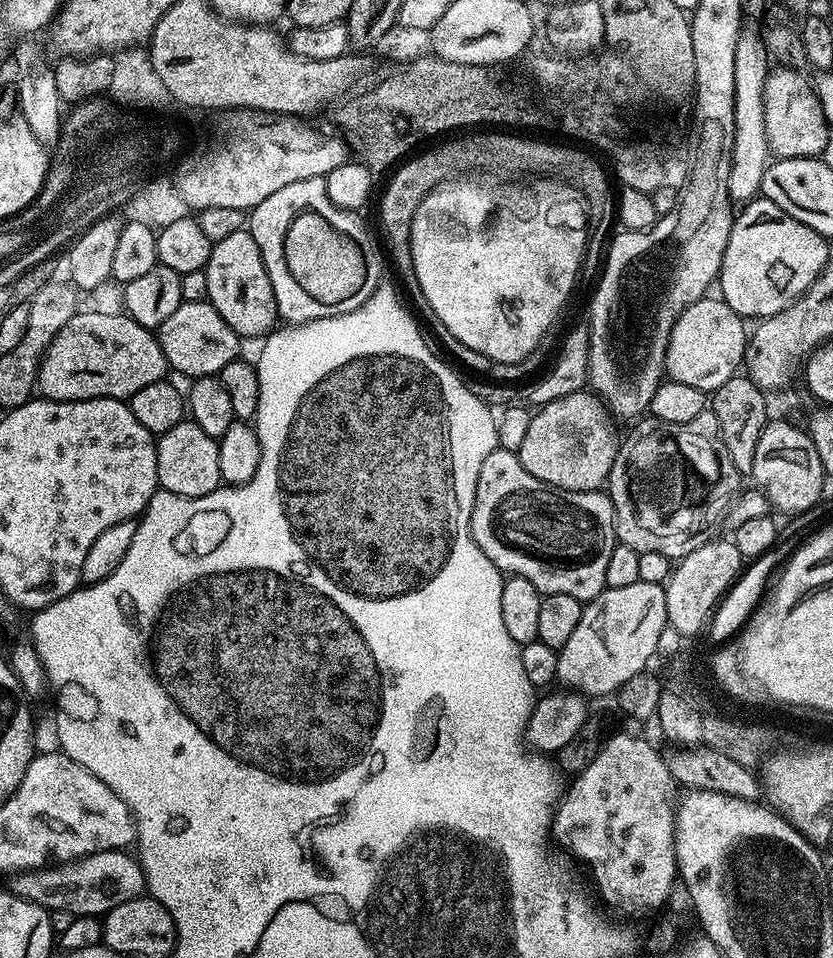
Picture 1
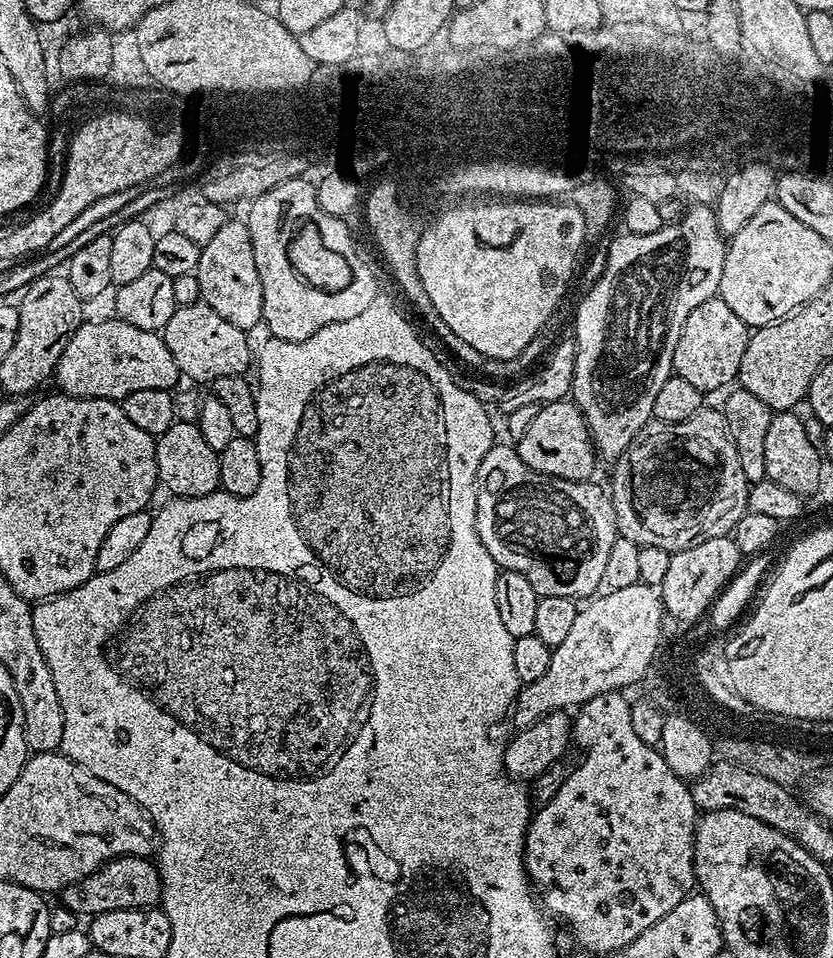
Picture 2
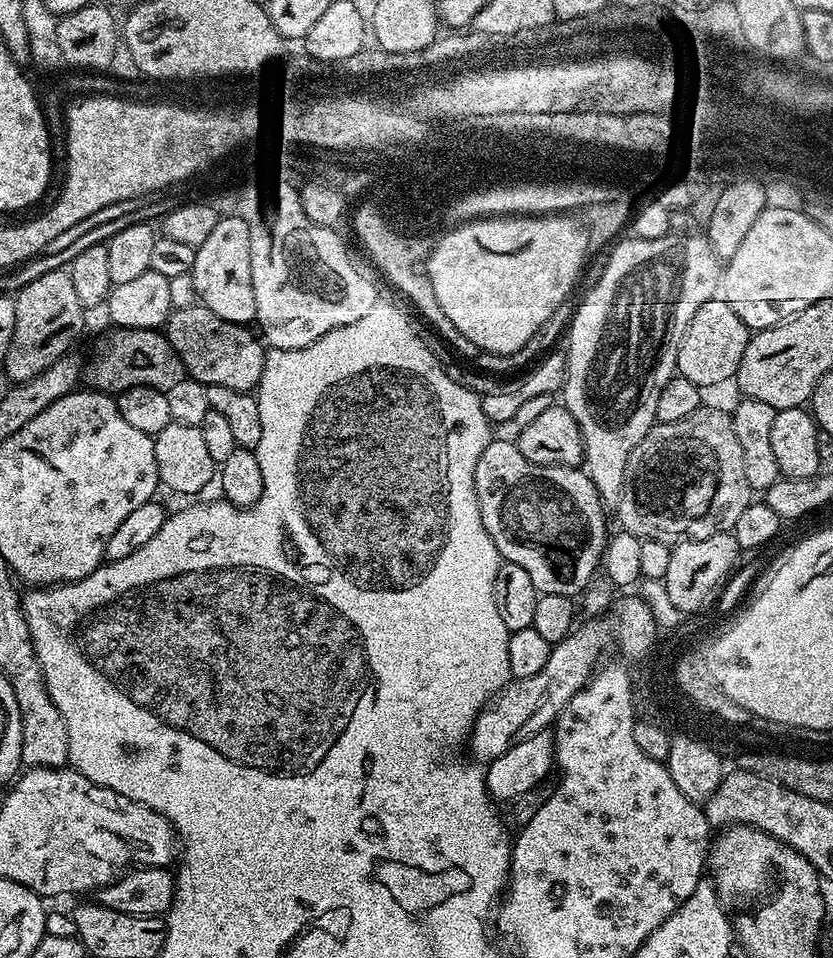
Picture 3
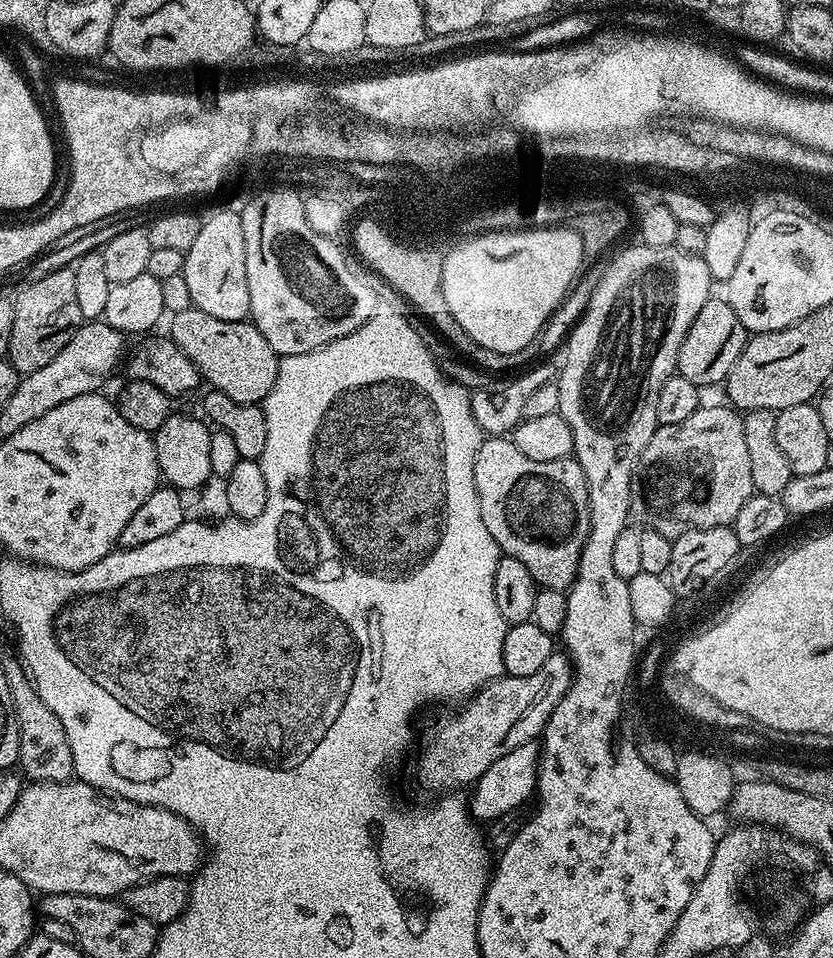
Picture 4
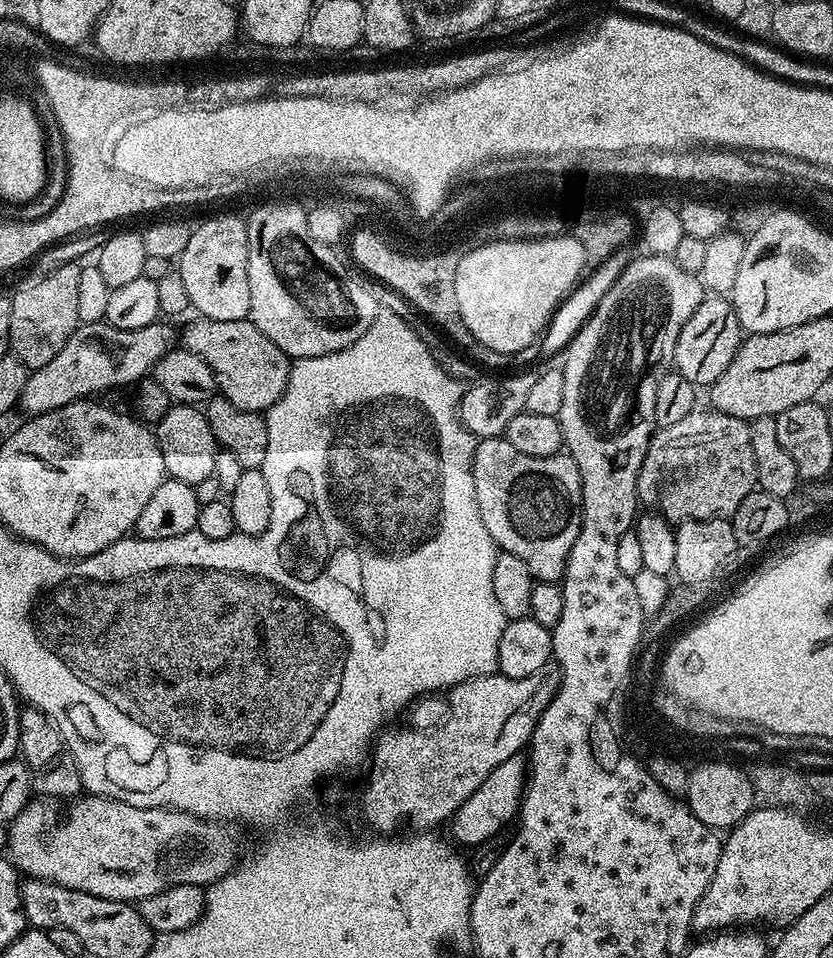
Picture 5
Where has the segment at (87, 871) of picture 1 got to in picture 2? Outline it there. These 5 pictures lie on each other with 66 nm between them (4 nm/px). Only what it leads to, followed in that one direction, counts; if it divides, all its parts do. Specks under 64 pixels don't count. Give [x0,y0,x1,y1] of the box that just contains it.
[58,856,160,918]

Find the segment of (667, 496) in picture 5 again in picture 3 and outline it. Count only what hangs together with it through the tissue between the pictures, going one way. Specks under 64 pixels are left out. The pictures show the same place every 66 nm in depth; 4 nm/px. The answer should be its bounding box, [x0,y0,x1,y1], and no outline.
[614,406,754,545]

